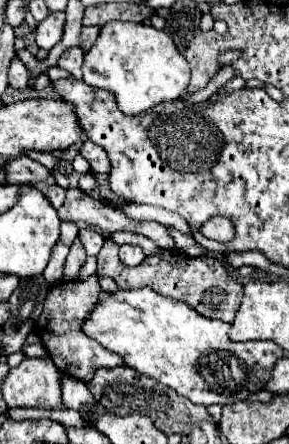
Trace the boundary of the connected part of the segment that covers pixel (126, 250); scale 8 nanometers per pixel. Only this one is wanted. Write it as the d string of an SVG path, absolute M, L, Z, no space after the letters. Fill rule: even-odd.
M138 244L120 246L120 260L122 260L126 266L138 266L144 258L146 258L146 254L142 252L142 248L140 248Z

